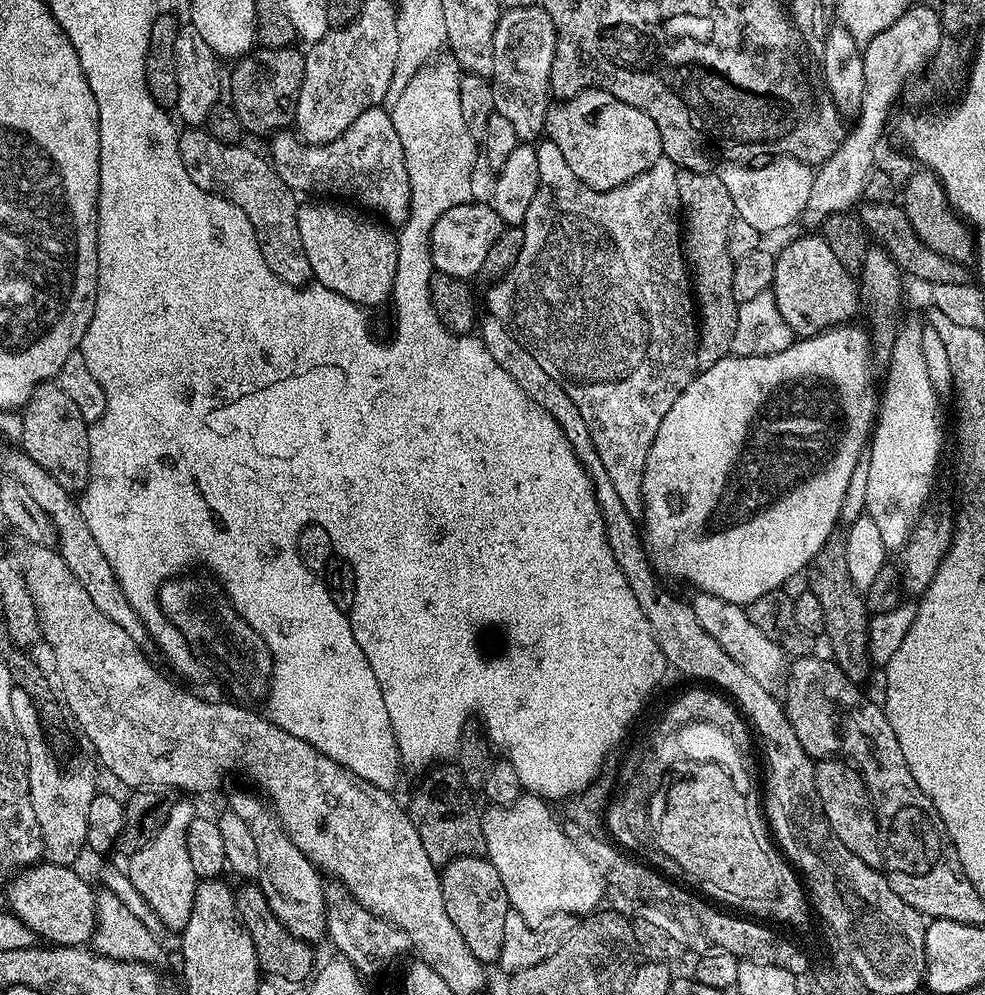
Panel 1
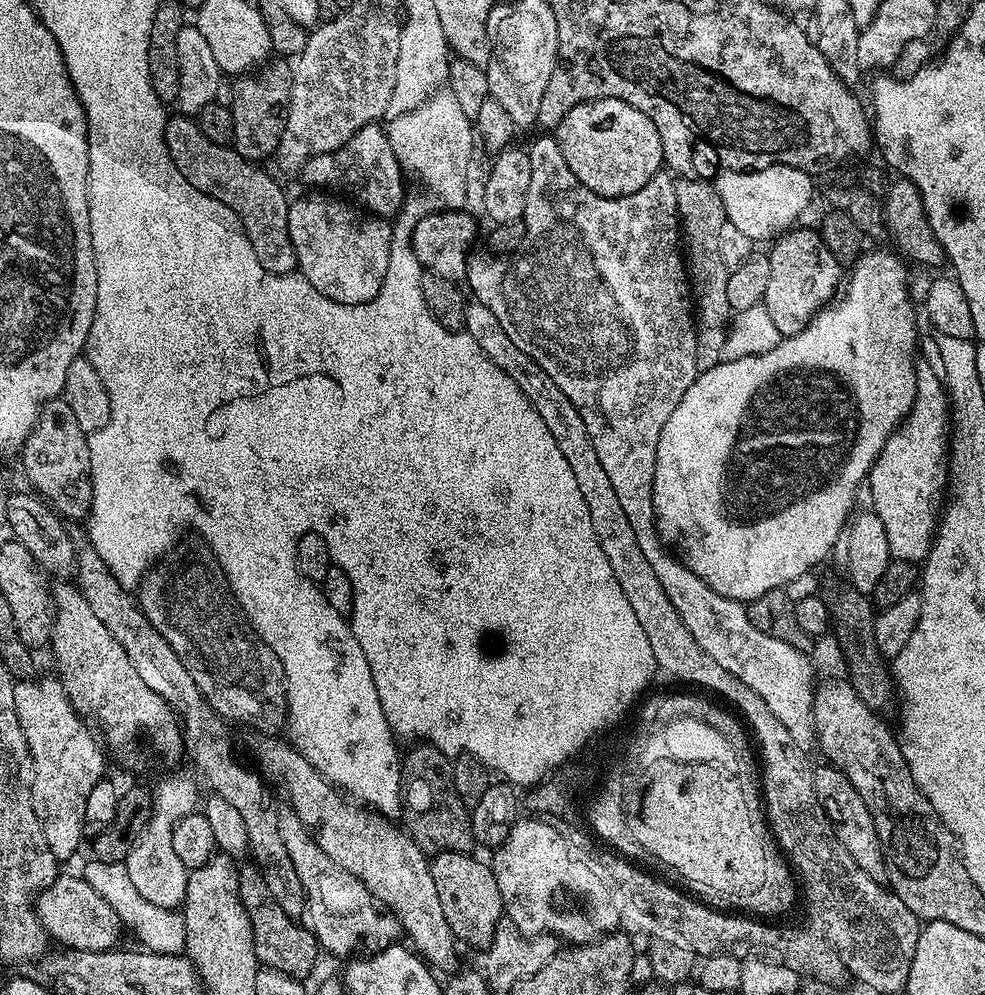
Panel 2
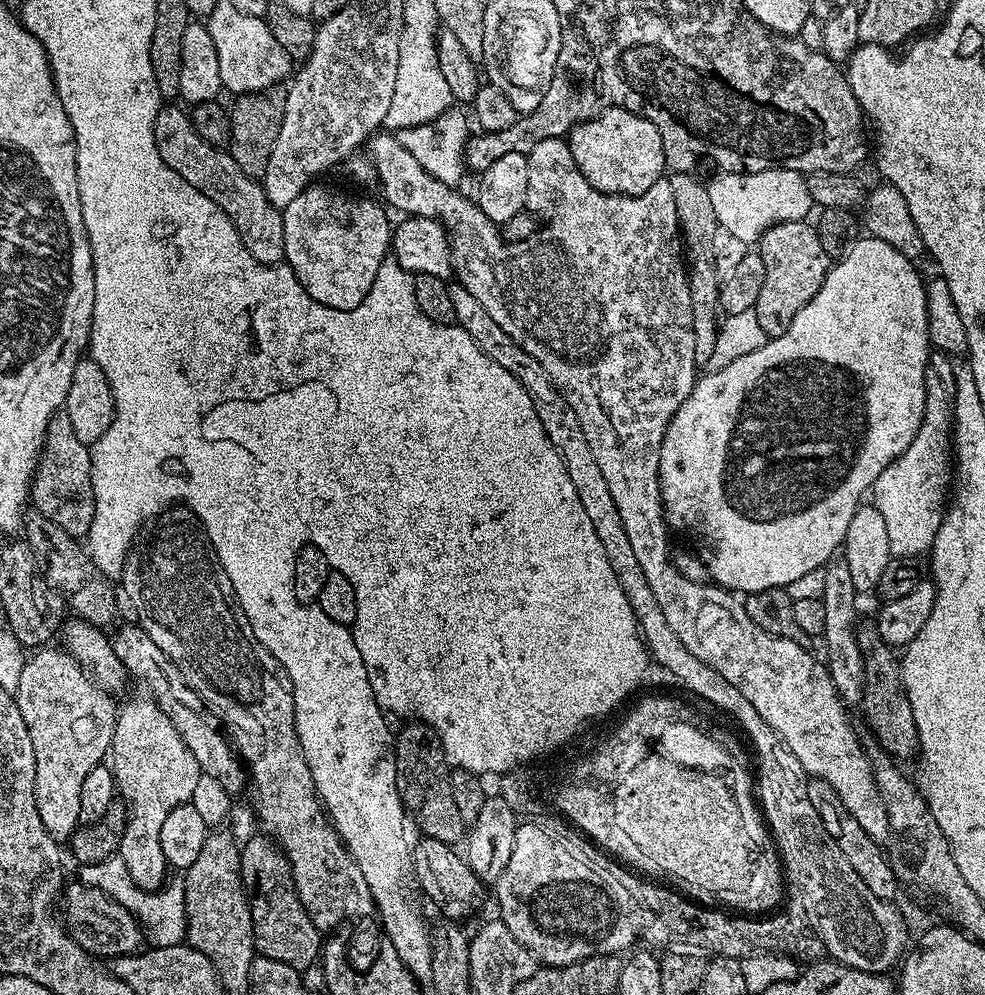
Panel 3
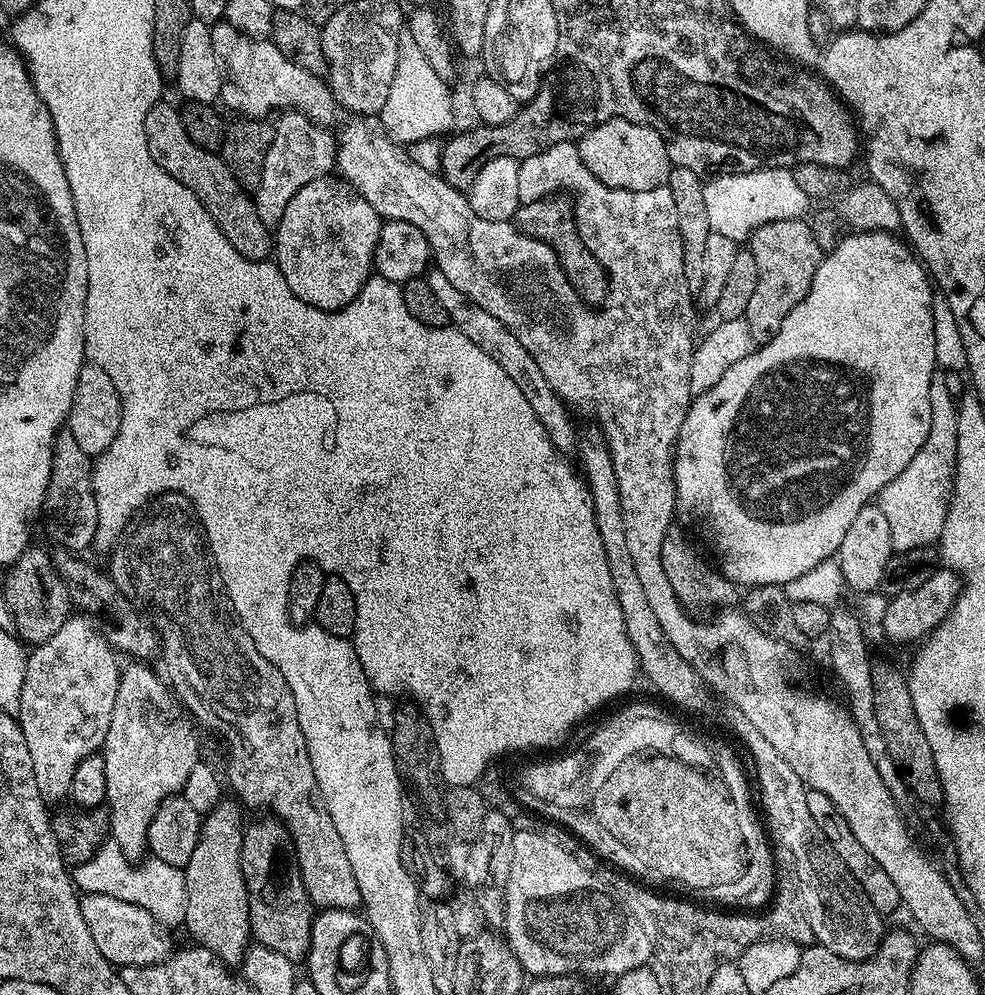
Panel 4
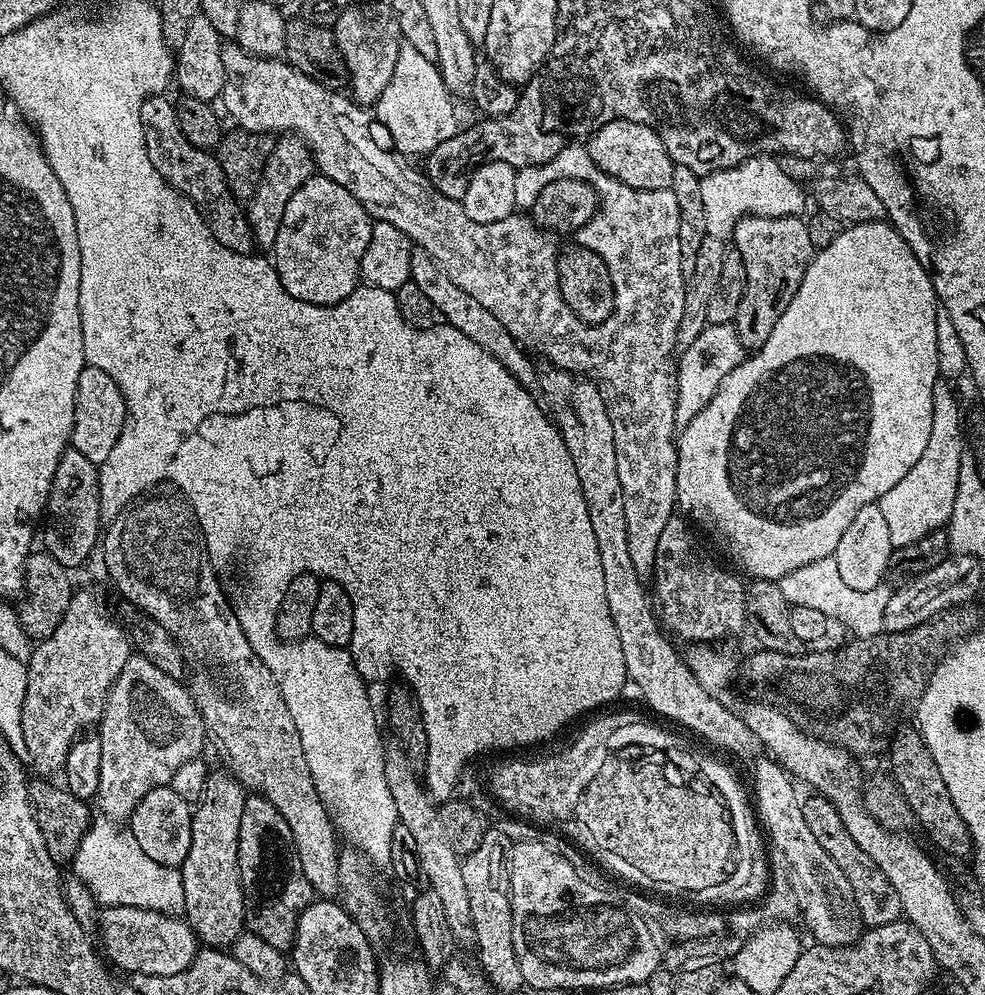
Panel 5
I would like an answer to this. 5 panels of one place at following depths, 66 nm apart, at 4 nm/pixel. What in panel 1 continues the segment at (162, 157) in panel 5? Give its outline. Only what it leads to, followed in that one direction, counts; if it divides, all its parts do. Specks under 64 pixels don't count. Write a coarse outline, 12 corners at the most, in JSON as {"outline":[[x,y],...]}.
{"outline":[[179,133],[186,174],[244,211],[266,266],[312,280],[297,193],[265,157]]}

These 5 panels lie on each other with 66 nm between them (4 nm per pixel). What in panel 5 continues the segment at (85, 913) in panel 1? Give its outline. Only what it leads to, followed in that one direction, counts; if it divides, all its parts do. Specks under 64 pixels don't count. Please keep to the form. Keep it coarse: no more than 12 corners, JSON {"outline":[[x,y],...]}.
{"outline":[[101,907],[98,944],[127,974],[180,974],[198,951],[187,919]]}

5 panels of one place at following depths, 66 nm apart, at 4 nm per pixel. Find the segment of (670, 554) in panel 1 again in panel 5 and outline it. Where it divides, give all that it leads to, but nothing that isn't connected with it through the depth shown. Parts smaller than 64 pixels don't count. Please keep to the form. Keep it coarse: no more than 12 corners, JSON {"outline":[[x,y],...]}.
{"outline":[[849,224],[683,425],[745,577],[835,553],[930,442],[936,291]]}

